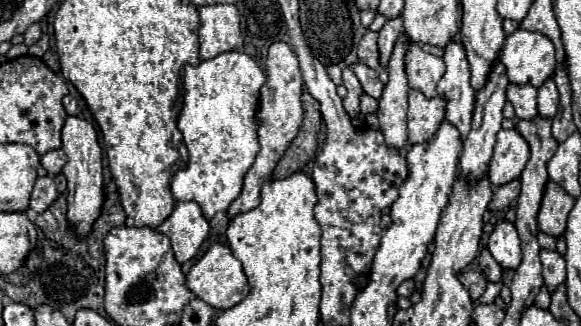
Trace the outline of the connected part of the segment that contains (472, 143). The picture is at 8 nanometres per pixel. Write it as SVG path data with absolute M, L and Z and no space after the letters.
M500 59L492 65L492 71L488 75L488 81L484 83L484 87L478 91L476 95L476 109L474 109L474 121L472 121L472 131L468 135L468 139L464 141L464 151L460 155L460 175L462 177L470 177L470 179L478 179L486 173L490 157L492 157L492 147L496 143L496 133L500 131L500 123L502 123L502 107L506 103L506 87L508 87L508 75L506 75L506 67L504 63L500 63Z

